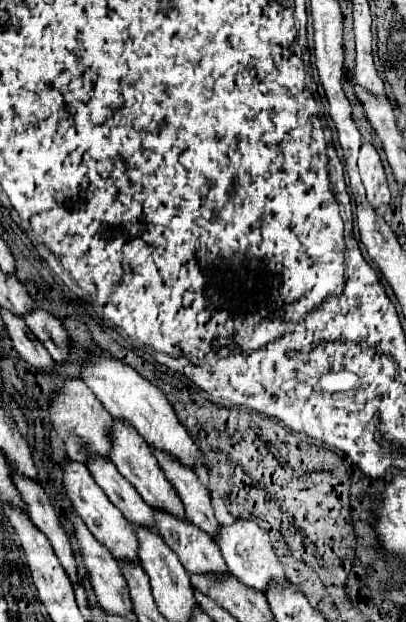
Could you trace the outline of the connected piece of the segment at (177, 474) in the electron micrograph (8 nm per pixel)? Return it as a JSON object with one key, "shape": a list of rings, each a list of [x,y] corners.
{"shape":[[[157,454],[157,460],[165,476],[181,496],[187,520],[201,528],[205,534],[209,534],[213,540],[217,540],[221,524],[217,522],[213,512],[209,488],[199,482],[193,470],[185,470],[185,466],[177,466],[177,462],[169,462],[169,458],[161,458],[161,454]]]}

